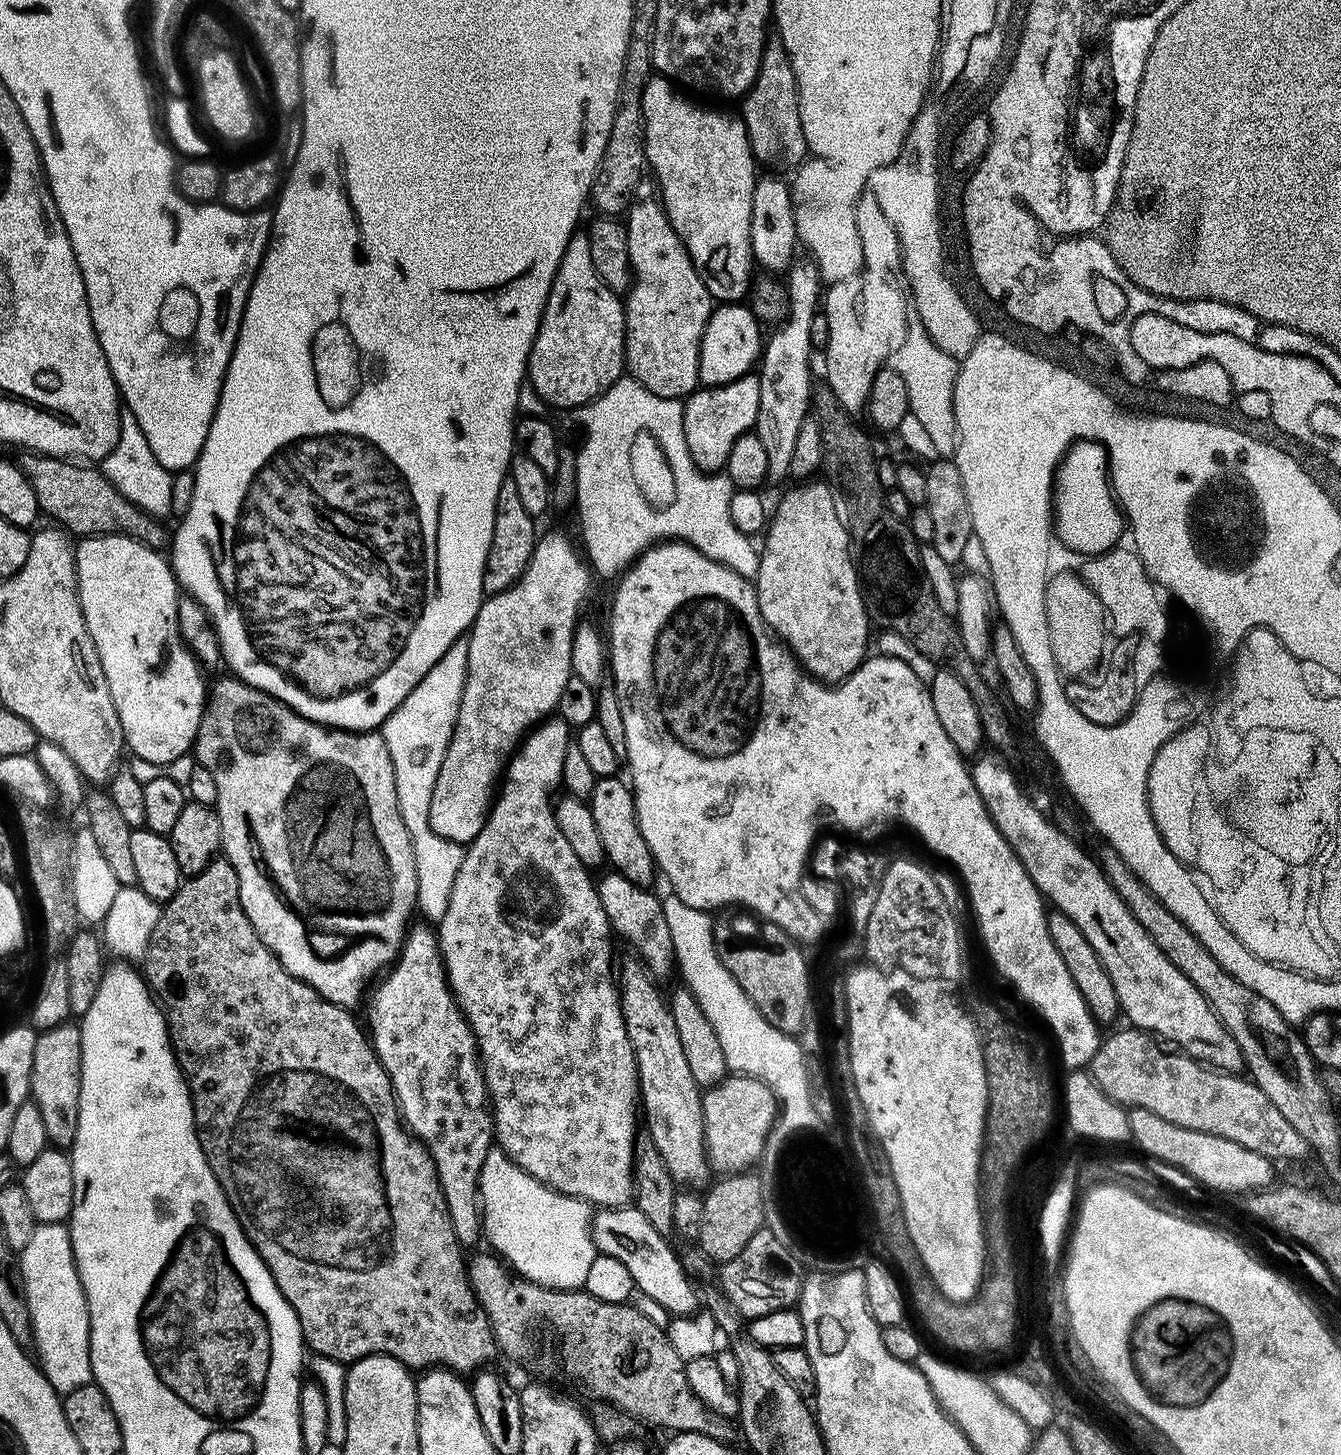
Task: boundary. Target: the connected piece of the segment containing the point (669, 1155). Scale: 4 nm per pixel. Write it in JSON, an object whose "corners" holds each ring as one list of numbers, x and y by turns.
{"corners":[[631,959,625,962,621,972,619,969,618,987,630,1046,634,1046,636,1055,642,1120,648,1123,646,1136,658,1154,662,1154,662,1162,666,1162,666,1170,670,1170,673,1180,684,1186,700,1186,696,1184,702,1183,710,1173,704,1150,702,1089,694,1082,694,1074,690,1074,674,1018,668,1009,668,1000,660,997,657,981,639,959]]}

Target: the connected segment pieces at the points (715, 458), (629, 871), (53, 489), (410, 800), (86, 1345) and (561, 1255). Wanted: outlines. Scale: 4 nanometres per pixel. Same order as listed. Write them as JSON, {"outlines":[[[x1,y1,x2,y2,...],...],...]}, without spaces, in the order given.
{"outlines":[[[745,374,719,388,701,387,683,401,684,433,692,460,701,472,716,474,727,465,730,446,745,432,753,431,758,414,760,382,755,375]],[[619,775,599,777,586,803,594,814,607,863,630,882,648,886,653,883,652,875,658,872,656,859,650,854,650,846,646,846,646,838,642,838,642,830,638,826,635,795,631,787,620,779]],[[24,454,18,460,21,470,34,486,34,498,38,498,38,506,45,517,49,516,49,521,63,526,73,537,95,538,98,536,125,536,131,540,137,540,139,544,144,544,147,548,164,550,170,544,170,532,164,529,165,521,160,518,153,518,145,514,130,498,122,498,114,486,99,467,89,466,84,462,73,462,68,458,58,456,41,456,39,454]],[[457,642,434,662,434,666,406,694,404,701,386,718,382,725,382,735,386,742,386,750,390,750,390,758,394,762,394,778,398,790,398,806,404,819,406,830,412,839,412,849,418,870,418,890,416,902,419,911,424,911,429,921,438,922,446,914,446,906,450,902,450,890,454,886,454,878,464,861,465,845,455,844,438,834,428,825,428,807,430,794,434,794,434,782,438,782,438,770,442,770,442,762,446,750,450,746,452,727,456,724,460,699,464,693,464,683,468,673,467,643]],[[67,1223,37,1224,30,1242,18,1254,18,1280,22,1285,24,1302,29,1308,32,1323,32,1339,34,1347,40,1351,38,1367,50,1386,58,1394,67,1394,70,1390,78,1390,78,1386,93,1383,90,1366,90,1318,86,1294,82,1290,82,1282,78,1278,78,1270,74,1262,72,1234]],[[493,1150,486,1154,486,1162,480,1171,480,1206,483,1235,523,1279,532,1280,544,1288,583,1289,586,1273,598,1254,592,1240,594,1212,587,1200,577,1200,574,1196,556,1192,541,1180,535,1180,530,1173,522,1171,505,1152]]]}

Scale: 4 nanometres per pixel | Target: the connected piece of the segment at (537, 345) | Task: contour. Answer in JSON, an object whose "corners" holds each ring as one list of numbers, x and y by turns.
{"corners":[[577,230,572,233,570,242,562,254,562,262,554,274,550,294,546,298,544,313,538,326,538,334,532,343,526,380,544,399,545,404,556,408,575,410,581,404,591,403,602,395,615,380,625,375,624,362,624,305,621,297,610,291,606,282,598,278,594,262,590,259,588,233]]}

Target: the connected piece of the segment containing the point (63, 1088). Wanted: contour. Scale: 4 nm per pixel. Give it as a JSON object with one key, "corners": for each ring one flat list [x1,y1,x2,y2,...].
{"corners":[[65,1022,48,1032,40,1032,32,1051,32,1073,30,1074,30,1099,42,1110,42,1123,46,1126,49,1141,61,1150,71,1149,76,1143,78,1130,78,1106,80,1105,80,1075,82,1074,82,1034,79,1023]]}

